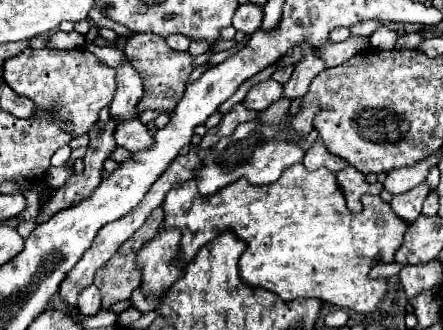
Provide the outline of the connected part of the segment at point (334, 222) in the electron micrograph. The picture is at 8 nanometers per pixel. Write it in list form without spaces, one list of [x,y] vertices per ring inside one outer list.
[[[302,163],[286,167],[282,177],[272,185],[250,185],[246,179],[238,179],[222,187],[214,195],[200,195],[196,181],[190,179],[188,183],[172,187],[164,201],[164,229],[180,229],[180,251],[178,263],[186,267],[204,243],[216,239],[224,231],[232,231],[238,239],[242,239],[248,247],[240,257],[240,279],[258,289],[272,291],[282,301],[292,301],[298,297],[320,299],[324,303],[336,307],[348,307],[360,313],[374,311],[380,299],[386,293],[386,283],[380,279],[368,279],[368,271],[384,257],[386,263],[394,261],[394,253],[400,247],[402,235],[408,229],[406,223],[400,223],[396,215],[392,215],[392,207],[384,203],[378,195],[362,195],[362,213],[352,213],[346,207],[340,187],[336,185],[336,177],[324,169],[308,171]]]

